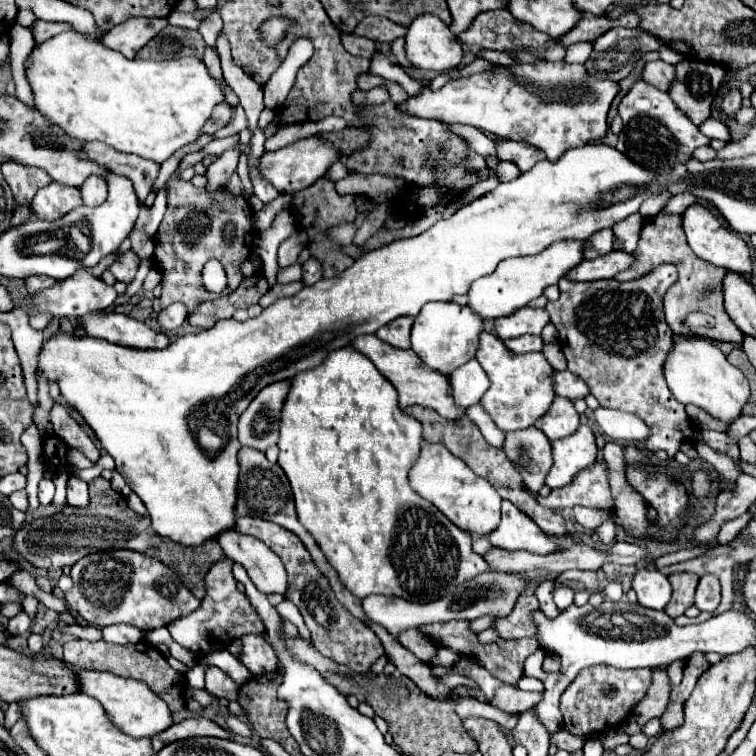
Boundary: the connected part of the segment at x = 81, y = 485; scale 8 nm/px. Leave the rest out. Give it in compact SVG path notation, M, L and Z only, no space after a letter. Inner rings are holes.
M71 476L69 478L69 488L67 488L67 504L69 506L87 506L89 504L89 492L87 492L87 482L77 478L77 476Z

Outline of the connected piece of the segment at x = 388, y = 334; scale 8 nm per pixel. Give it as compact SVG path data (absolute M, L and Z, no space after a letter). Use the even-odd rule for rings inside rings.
M397 318L393 322L389 322L389 326L383 326L381 330L377 330L377 338L381 338L383 342L395 346L395 348L409 348L409 332L413 326L413 318Z

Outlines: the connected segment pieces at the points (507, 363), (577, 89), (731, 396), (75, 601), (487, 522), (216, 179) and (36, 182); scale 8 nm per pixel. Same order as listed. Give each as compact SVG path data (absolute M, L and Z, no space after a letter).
M481 334L481 348L477 350L477 362L483 366L491 380L491 388L481 398L481 406L495 420L495 424L503 432L531 428L535 420L539 420L555 400L555 384L553 384L553 368L541 352L531 354L513 354L505 348L505 344L493 336Z
M563 60L513 66L493 64L485 72L451 80L435 92L425 86L419 96L409 98L399 108L423 118L471 124L499 138L529 142L541 148L549 162L557 162L569 148L599 142L607 134L605 120L617 92L617 82L589 78L583 64L567 64Z
M707 338L677 340L665 358L663 374L673 396L681 404L695 404L725 422L733 422L735 418L739 418L749 398L749 382L745 374L731 366L719 346Z
M135 550L95 552L71 568L73 588L65 592L65 602L83 620L105 628L109 624L133 624L141 630L167 626L179 616L197 610L199 600L187 590L181 578L163 562Z
M421 444L419 458L409 470L409 482L425 500L435 504L457 528L469 534L487 536L497 528L501 520L501 496L497 494L497 490L493 490L487 480L473 474L473 470L469 470L469 466L461 462L461 458L453 456L443 444Z
M231 146L229 150L225 150L207 170L207 178L209 178L209 184L207 184L207 190L221 190L227 186L227 180L229 176L235 172L237 168L237 158L239 158L241 150L239 146Z
M15 162L3 164L1 170L13 192L17 206L25 206L27 210L31 210L31 200L33 200L35 192L51 182L47 172L43 172L39 168L27 168L27 166L21 166Z

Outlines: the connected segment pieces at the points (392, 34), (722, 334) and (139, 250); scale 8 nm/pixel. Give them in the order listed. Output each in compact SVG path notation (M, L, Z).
M365 16L357 28L355 28L357 36L365 36L377 44L381 42L393 42L397 38L403 38L407 34L407 28L401 24L395 24L383 16Z
M661 212L657 216L649 216L643 222L641 228L641 236L639 236L639 244L633 252L635 264L617 274L617 280L633 280L639 274L647 274L649 270L653 270L653 266L661 264L661 262L671 262L677 266L679 270L679 278L677 282L667 290L663 306L665 306L665 320L669 324L669 328L675 334L683 334L689 336L689 328L685 326L685 318L691 312L705 312L711 314L715 318L715 326L711 330L711 340L719 340L719 342L743 342L743 334L737 330L737 326L733 326L733 320L727 316L725 308L723 308L723 278L727 274L725 268L717 268L701 258L697 258L693 254L693 250L689 248L689 244L685 242L685 232L683 232L683 222L681 222L681 214L667 214Z
M141 210L139 218L137 218L137 226L129 238L131 238L131 250L135 250L135 254L139 258L151 260L153 258L153 240L143 232L143 224L147 220L147 214L149 214L149 210Z

